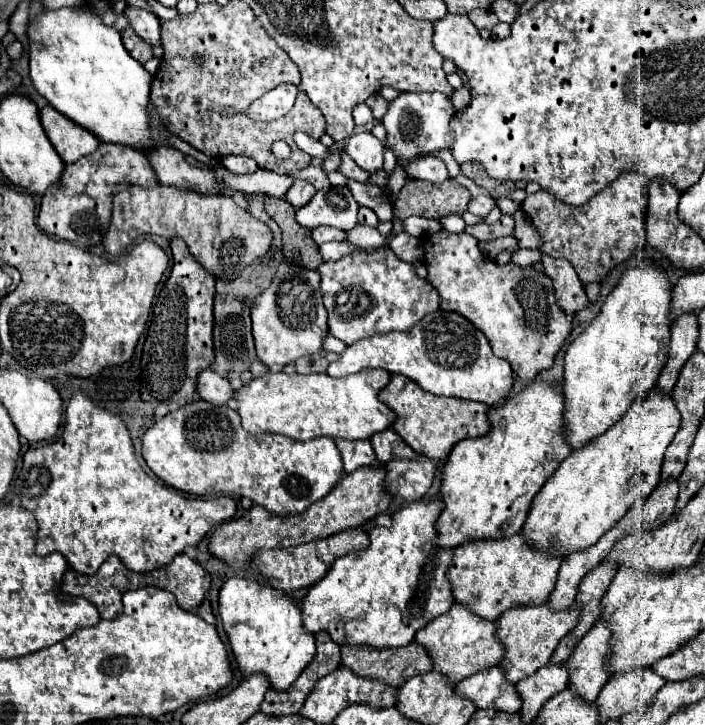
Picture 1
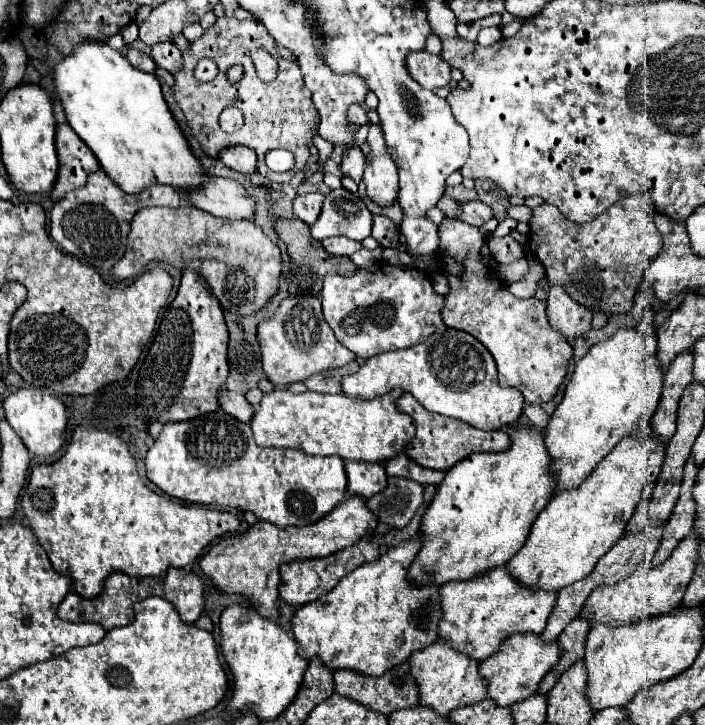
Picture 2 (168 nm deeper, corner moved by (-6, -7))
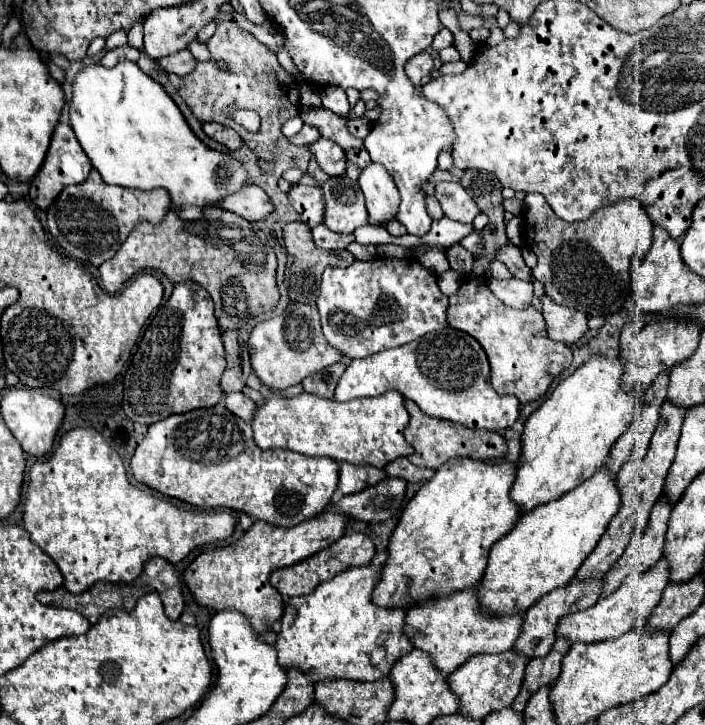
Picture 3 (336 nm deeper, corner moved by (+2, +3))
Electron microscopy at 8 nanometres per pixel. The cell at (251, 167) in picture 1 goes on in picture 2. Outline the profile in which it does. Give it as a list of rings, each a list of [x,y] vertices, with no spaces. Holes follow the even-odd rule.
[[[231,146],[231,148],[225,148],[223,152],[219,152],[219,158],[225,166],[229,166],[237,172],[251,174],[257,170],[257,156],[255,156],[255,152],[251,152],[251,148]]]

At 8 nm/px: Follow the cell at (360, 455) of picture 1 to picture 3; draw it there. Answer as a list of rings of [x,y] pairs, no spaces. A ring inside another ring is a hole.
[[[341,462],[341,472],[339,472],[339,492],[341,494],[355,494],[367,486],[377,484],[379,480],[385,478],[385,472],[375,468],[375,466],[365,466],[365,464],[351,464],[351,462]]]

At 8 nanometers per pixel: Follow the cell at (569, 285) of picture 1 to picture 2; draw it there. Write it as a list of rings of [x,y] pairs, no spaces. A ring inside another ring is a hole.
[[[549,286],[547,318],[549,324],[567,340],[579,338],[591,330],[591,312],[571,300],[561,286]]]

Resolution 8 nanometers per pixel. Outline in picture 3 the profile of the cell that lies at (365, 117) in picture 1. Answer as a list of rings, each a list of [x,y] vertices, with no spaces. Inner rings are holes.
[[[327,86],[327,88],[323,88],[321,90],[321,100],[323,100],[323,106],[327,110],[335,112],[337,116],[349,116],[349,112],[351,112],[347,94],[339,86]]]

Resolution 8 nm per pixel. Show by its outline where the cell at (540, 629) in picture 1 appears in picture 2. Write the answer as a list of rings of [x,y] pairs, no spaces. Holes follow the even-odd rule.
[[[515,634],[507,640],[507,644],[501,644],[501,650],[493,654],[489,660],[481,662],[483,680],[487,680],[487,698],[495,700],[499,706],[513,706],[515,702],[521,702],[529,696],[533,696],[539,688],[541,678],[549,672],[551,666],[555,666],[559,660],[559,646],[557,642],[545,644],[535,634]]]

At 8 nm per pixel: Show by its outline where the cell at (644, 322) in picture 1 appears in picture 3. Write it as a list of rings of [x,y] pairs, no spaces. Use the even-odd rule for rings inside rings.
[[[593,354],[571,376],[563,378],[523,428],[523,452],[511,488],[511,496],[521,510],[529,512],[539,504],[557,500],[601,468],[641,402],[635,392],[623,388],[623,362],[619,356]]]

